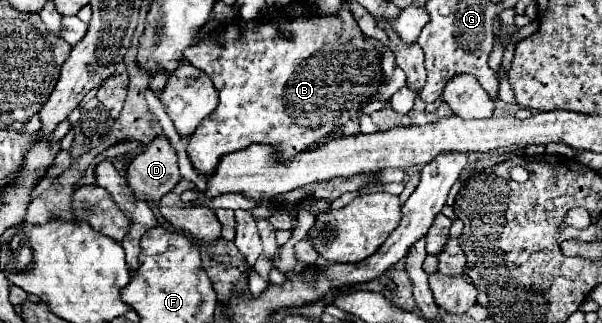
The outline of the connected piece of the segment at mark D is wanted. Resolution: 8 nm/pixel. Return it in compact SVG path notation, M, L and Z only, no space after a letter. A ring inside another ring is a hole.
M165 134L157 136L143 154L135 156L127 166L127 184L139 200L159 202L181 180L177 166L177 150Z

